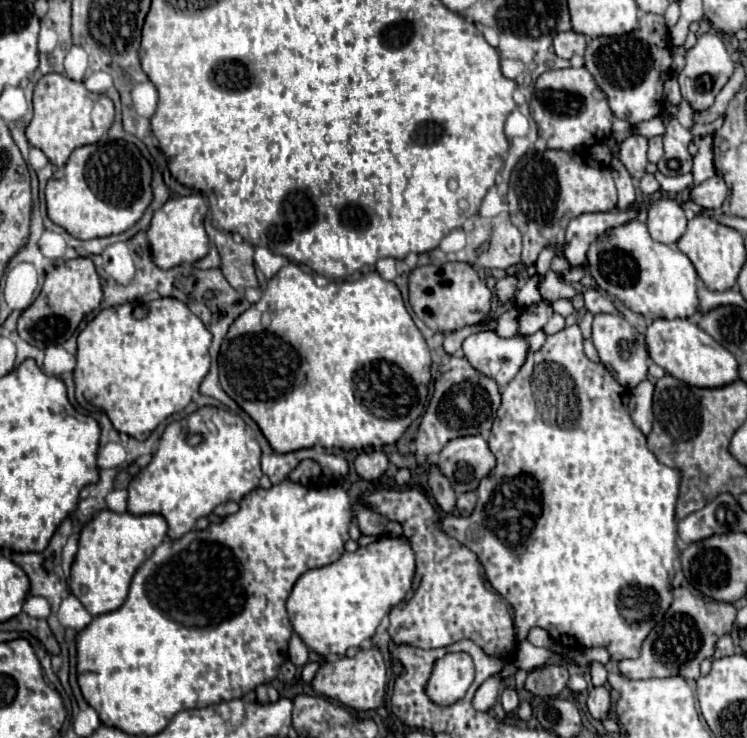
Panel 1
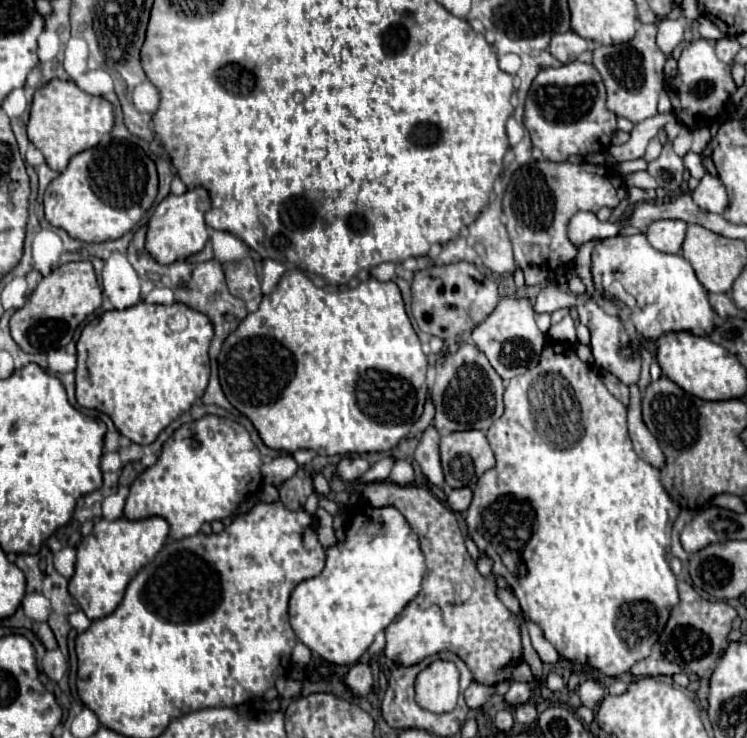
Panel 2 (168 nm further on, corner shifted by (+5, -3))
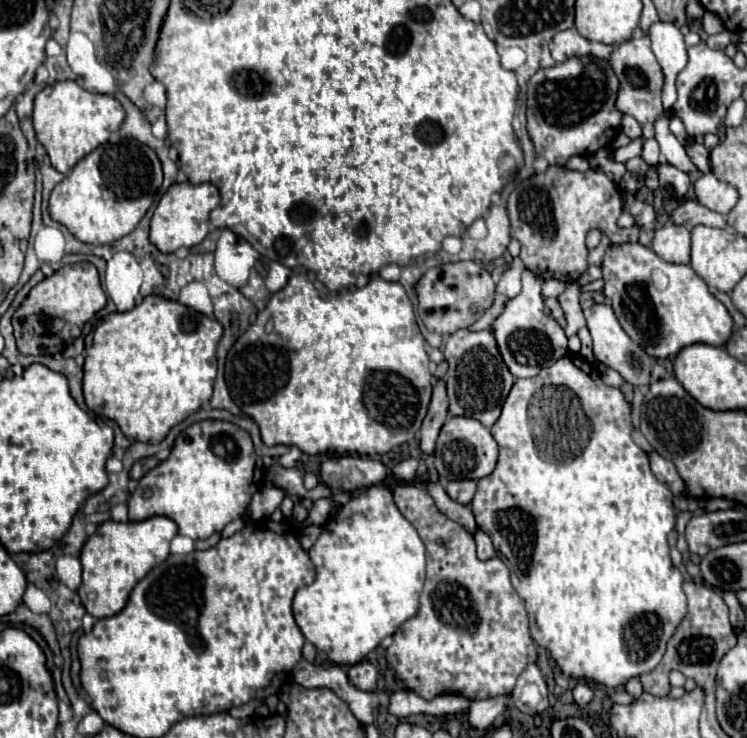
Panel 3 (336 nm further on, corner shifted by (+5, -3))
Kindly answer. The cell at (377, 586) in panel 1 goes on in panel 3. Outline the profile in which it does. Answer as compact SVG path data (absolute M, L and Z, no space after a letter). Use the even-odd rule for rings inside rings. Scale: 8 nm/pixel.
M373 485L367 491L353 495L353 499L329 519L327 527L309 549L309 557L317 575L311 585L297 589L293 615L305 639L337 665L355 665L365 659L383 637L393 635L397 625L413 617L419 609L419 593L425 581L425 545L417 529L397 509L393 493L387 487Z

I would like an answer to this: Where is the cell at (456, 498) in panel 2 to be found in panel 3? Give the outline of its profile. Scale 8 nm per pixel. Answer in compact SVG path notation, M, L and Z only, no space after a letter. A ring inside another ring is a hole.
M463 479L463 481L449 481L447 487L445 487L447 495L461 503L461 505L469 505L473 495L475 495L475 481L469 481L469 479Z

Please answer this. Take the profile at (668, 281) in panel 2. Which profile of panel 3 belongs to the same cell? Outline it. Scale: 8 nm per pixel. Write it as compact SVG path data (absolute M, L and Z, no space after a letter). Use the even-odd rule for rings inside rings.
M621 243L605 249L601 271L605 281L603 293L611 301L621 327L651 357L673 357L679 349L693 343L721 347L727 341L727 335L731 335L731 315L725 305L709 293L707 283L689 265L667 263L641 243Z

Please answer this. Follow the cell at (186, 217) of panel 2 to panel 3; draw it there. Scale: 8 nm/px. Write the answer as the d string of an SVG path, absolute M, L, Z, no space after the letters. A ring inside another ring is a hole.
M175 183L169 187L169 191L161 197L159 205L155 207L155 213L151 217L151 235L149 241L161 251L161 253L175 253L179 247L191 249L193 245L201 243L209 233L209 213L219 205L221 197L215 185L201 183Z

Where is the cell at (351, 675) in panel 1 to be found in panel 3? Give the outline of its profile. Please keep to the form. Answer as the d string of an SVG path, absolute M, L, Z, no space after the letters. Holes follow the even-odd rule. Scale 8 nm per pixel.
M361 661L353 665L349 671L349 681L361 691L373 691L377 685L377 669L369 661Z

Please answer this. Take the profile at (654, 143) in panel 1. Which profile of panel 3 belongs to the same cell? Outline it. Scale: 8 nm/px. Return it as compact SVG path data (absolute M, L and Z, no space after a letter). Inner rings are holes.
M645 139L641 157L643 157L649 165L655 165L655 163L659 161L659 143L657 143L655 139Z

